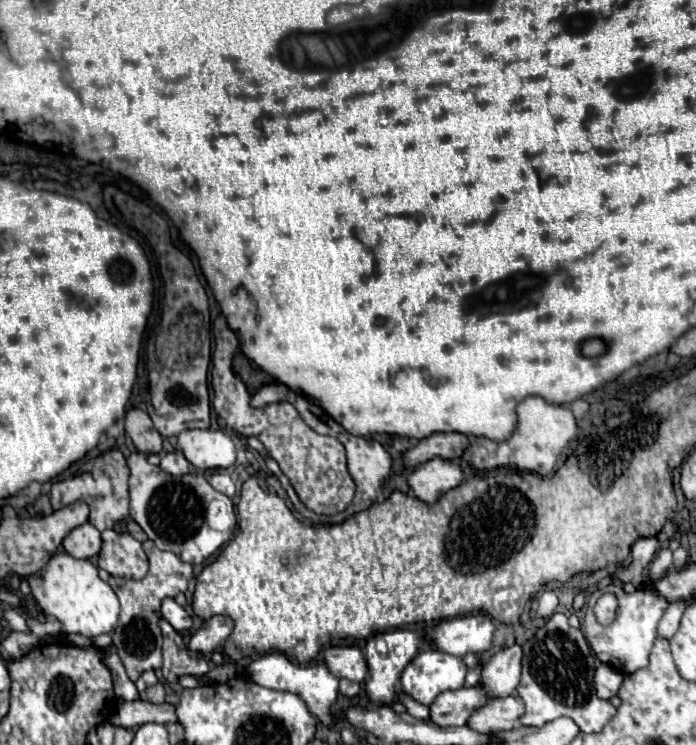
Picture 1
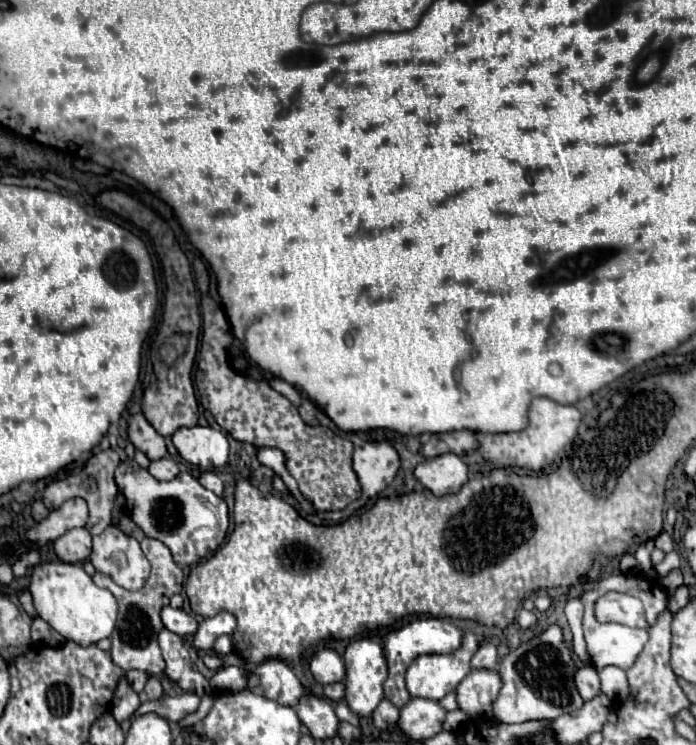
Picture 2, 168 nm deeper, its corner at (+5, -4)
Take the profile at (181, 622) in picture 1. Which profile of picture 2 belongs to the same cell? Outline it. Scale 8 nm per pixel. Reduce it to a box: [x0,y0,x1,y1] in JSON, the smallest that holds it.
[161,606,197,636]

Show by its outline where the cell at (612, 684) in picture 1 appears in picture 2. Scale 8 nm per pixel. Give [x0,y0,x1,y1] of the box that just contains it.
[575,666,599,700]

